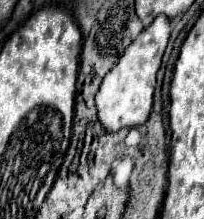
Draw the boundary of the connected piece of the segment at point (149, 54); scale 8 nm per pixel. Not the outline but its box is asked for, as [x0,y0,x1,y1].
[96,16,170,132]

